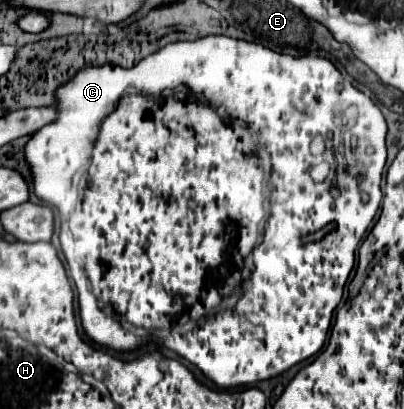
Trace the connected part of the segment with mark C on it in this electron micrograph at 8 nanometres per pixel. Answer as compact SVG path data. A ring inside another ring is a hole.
M207 35L207 37L201 37L197 41L175 41L171 45L165 45L161 49L157 49L155 53L147 55L143 61L139 61L131 69L111 65L111 63L105 63L105 65L99 65L99 67L79 69L75 73L75 77L71 77L69 81L65 81L57 87L55 109L57 109L55 121L41 127L33 135L29 135L29 141L25 143L23 151L25 151L25 161L27 161L31 177L33 177L35 195L43 203L53 205L53 207L59 209L63 225L65 225L71 209L77 203L77 191L73 189L73 175L77 173L77 169L89 165L89 157L91 157L89 173L85 175L85 179L79 185L79 191L85 185L85 191L79 193L81 195L81 209L73 213L73 219L69 219L69 227L71 227L71 233L75 237L75 251L81 257L81 259L77 257L77 261L73 261L79 267L79 275L75 275L73 281L79 279L83 273L87 273L87 279L89 279L89 285L91 285L89 293L91 293L93 301L91 299L89 301L81 299L81 325L83 325L85 335L93 343L97 343L101 347L107 347L107 349L113 349L113 351L119 351L119 353L135 351L135 349L139 349L139 340L131 330L124 329L121 321L125 321L133 327L143 327L147 331L157 329L154 330L153 334L156 334L157 339L160 339L162 346L174 351L179 357L187 359L191 365L195 365L219 389L233 389L233 387L239 387L239 385L253 385L253 383L277 377L283 371L291 369L293 365L309 359L311 355L315 355L323 347L323 343L327 339L327 329L329 329L331 319L333 319L333 311L342 300L345 281L347 281L347 277L353 269L353 253L355 253L359 241L363 239L369 223L373 221L375 213L380 208L381 197L383 197L381 177L383 177L387 161L387 123L383 113L373 103L373 99L367 97L365 93L361 93L359 89L355 89L327 57L283 55L283 53L277 53L277 51L273 51L273 49L261 45L261 43L249 43L249 41L241 41L241 39L233 39L233 37L225 37L225 35ZM129 87L133 87L135 91L143 91L143 93L125 93ZM343 125L347 125L347 135L343 139L343 151L335 151L335 153L341 153L341 165L345 165L345 169L341 169L341 177L337 177L337 183L335 183L337 189L339 189L339 197L329 197L329 193L323 195L323 183L313 181L311 175L309 175L311 167L315 163L315 157L311 155L309 145L311 145L315 135L326 137L328 132L331 133L331 145L339 145L339 139L341 139L339 133L345 129ZM349 157L351 157L351 189L349 189ZM270 183L273 183L273 187L275 187L275 191L271 195L273 207L271 207L270 194L266 186ZM251 255L253 255L253 261L255 261L253 275L249 277L249 279L253 279L253 291L247 287L249 279L243 283L243 275L241 275L241 269L239 269L241 265L245 265L249 261ZM239 285L245 285L245 287L243 287L243 295L237 301L237 305L231 311L213 315L213 311L221 305L219 287L225 287L227 293L233 293ZM103 303L109 307L111 313L105 309Z

